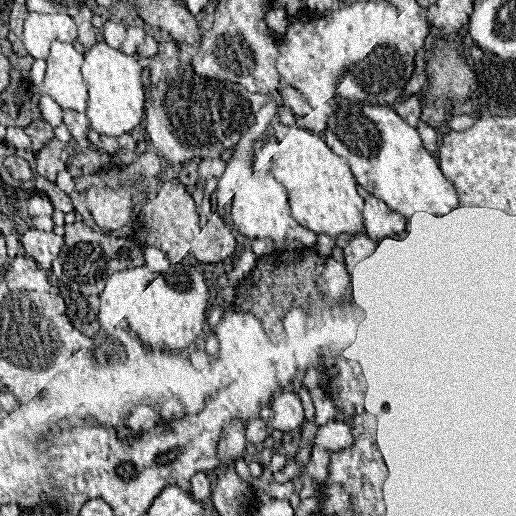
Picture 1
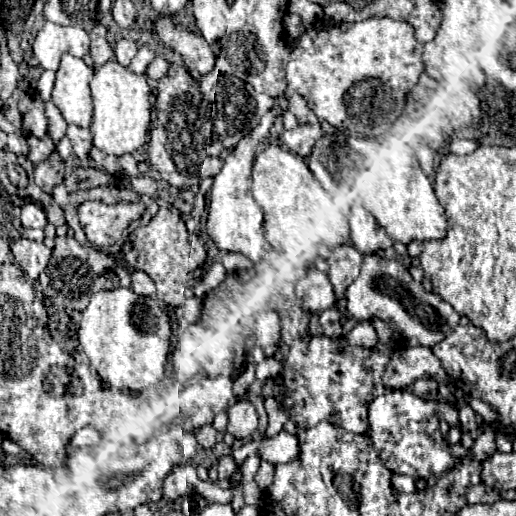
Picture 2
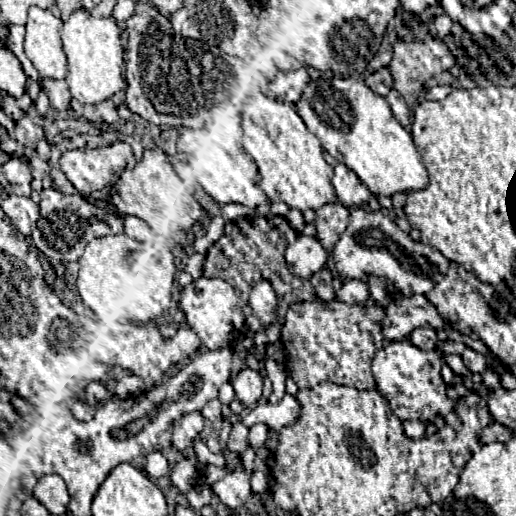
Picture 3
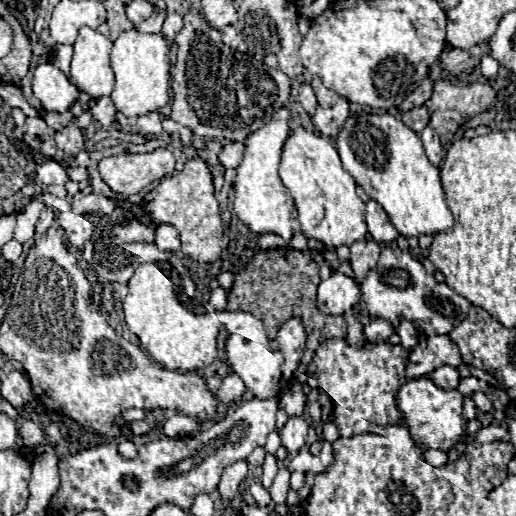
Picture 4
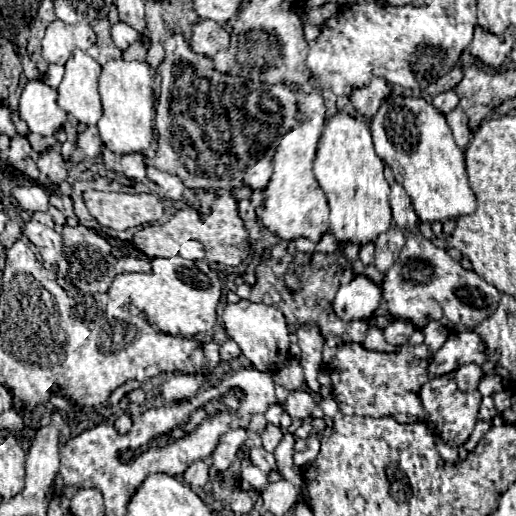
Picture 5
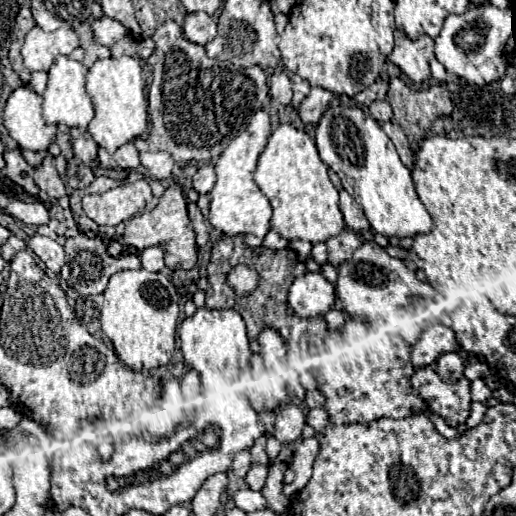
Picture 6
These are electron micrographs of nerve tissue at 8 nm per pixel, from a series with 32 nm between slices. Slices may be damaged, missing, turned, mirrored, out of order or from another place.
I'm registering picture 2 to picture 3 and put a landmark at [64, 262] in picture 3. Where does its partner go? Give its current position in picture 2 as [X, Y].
[68, 311]

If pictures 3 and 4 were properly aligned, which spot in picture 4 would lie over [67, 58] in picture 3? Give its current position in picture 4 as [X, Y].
[114, 75]

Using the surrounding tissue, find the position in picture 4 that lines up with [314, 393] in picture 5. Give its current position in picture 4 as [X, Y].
[314, 417]

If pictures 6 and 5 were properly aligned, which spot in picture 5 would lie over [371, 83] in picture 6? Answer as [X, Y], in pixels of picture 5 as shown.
[440, 77]

